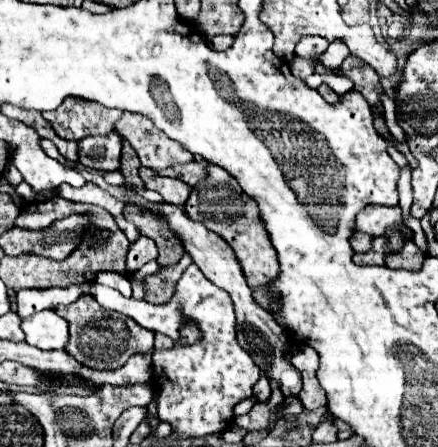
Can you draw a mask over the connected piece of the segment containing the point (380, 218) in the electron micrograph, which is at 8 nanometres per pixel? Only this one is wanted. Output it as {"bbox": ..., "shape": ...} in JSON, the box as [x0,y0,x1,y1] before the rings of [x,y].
{"bbox":[355,205,413,239],"shape":[[[367,205],[357,213],[355,229],[371,237],[383,237],[387,229],[397,229],[405,239],[413,239],[413,231],[401,221],[401,207]]]}

